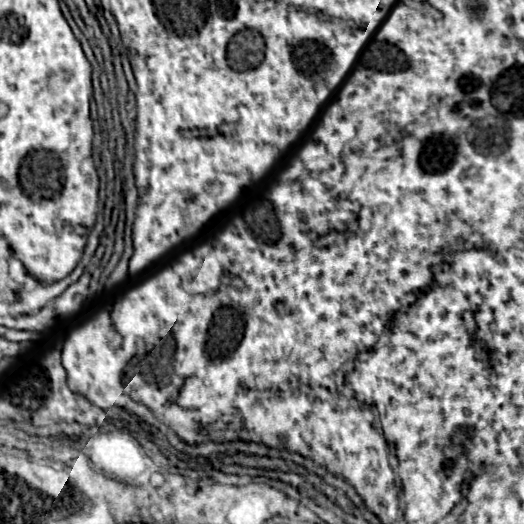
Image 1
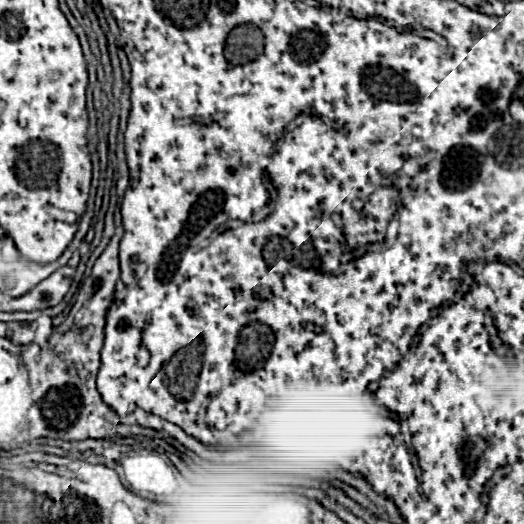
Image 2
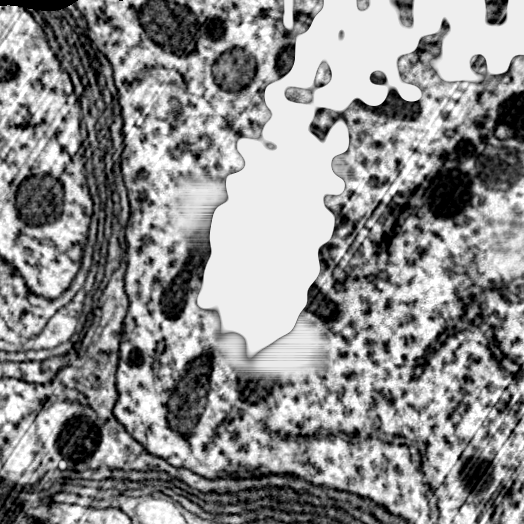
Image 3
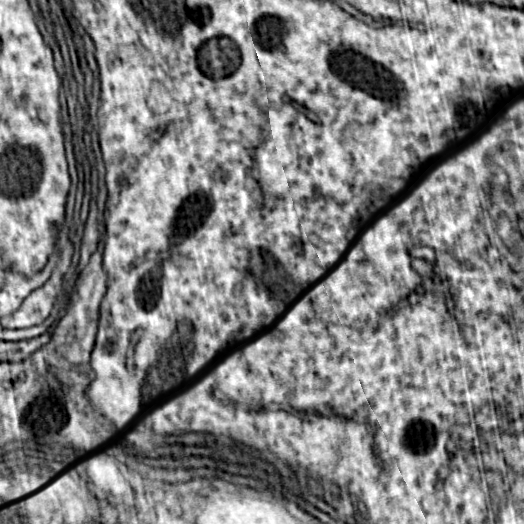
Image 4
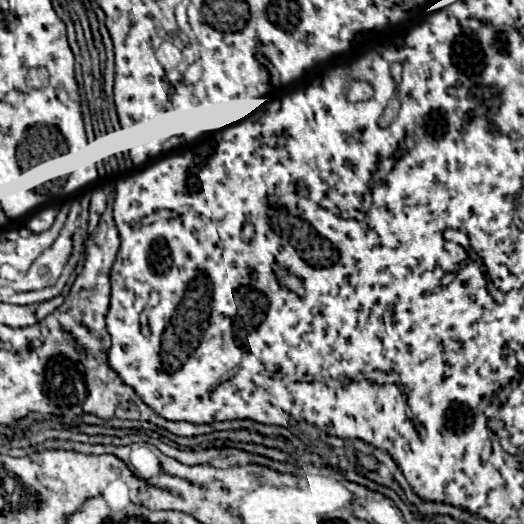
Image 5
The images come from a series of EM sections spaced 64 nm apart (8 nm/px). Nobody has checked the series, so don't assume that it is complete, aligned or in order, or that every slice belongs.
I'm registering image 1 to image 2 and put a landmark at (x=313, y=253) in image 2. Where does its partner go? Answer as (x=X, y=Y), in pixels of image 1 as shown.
(x=281, y=228)

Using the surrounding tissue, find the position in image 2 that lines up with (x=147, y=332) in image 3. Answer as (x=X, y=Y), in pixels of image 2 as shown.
(x=137, y=300)

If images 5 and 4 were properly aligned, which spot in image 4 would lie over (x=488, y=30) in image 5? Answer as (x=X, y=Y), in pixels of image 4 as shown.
(x=492, y=92)

